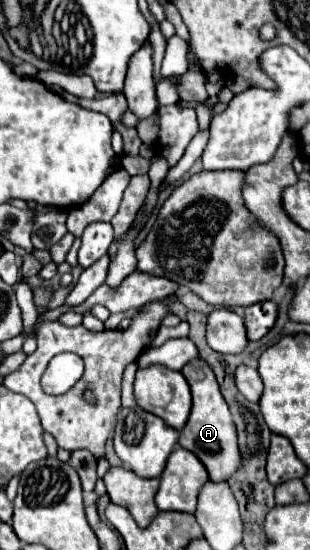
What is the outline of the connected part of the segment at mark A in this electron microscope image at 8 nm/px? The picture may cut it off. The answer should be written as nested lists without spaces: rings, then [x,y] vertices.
[[[202,358],[192,360],[190,364],[184,364],[184,378],[190,384],[190,392],[194,396],[194,406],[190,410],[190,418],[188,418],[186,426],[180,430],[178,446],[190,450],[206,466],[210,480],[214,480],[214,482],[226,480],[226,478],[230,478],[230,474],[234,474],[240,468],[236,428],[232,422],[232,414],[228,410],[228,404],[220,394],[212,368]]]

